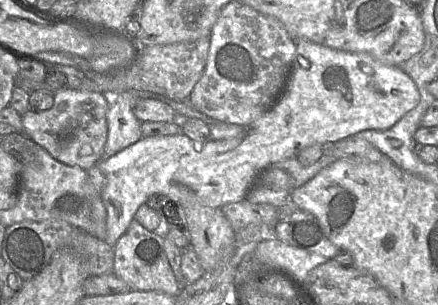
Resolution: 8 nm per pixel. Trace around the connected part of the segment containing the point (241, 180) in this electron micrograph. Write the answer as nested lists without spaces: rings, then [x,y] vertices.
[[[303,39],[295,41],[296,52],[283,92],[264,113],[262,113],[252,124],[245,127],[243,134],[233,138],[220,140],[209,138],[204,142],[195,141],[183,133],[172,136],[142,137],[136,143],[126,147],[110,157],[104,157],[98,163],[98,166],[105,177],[105,185],[102,190],[102,200],[107,211],[107,236],[105,240],[107,244],[114,248],[121,236],[127,231],[131,221],[135,218],[138,208],[142,204],[146,203],[152,195],[160,194],[167,196],[173,201],[179,202],[183,208],[202,202],[212,208],[222,209],[222,207],[226,204],[239,202],[245,199],[249,189],[264,169],[274,166],[281,160],[297,157],[298,153],[301,151],[301,148],[306,148],[314,144],[332,144],[347,137],[356,135],[363,130],[387,130],[395,125],[407,112],[418,105],[420,101],[420,94],[417,86],[412,78],[399,66],[386,65],[367,53],[346,52]]]

